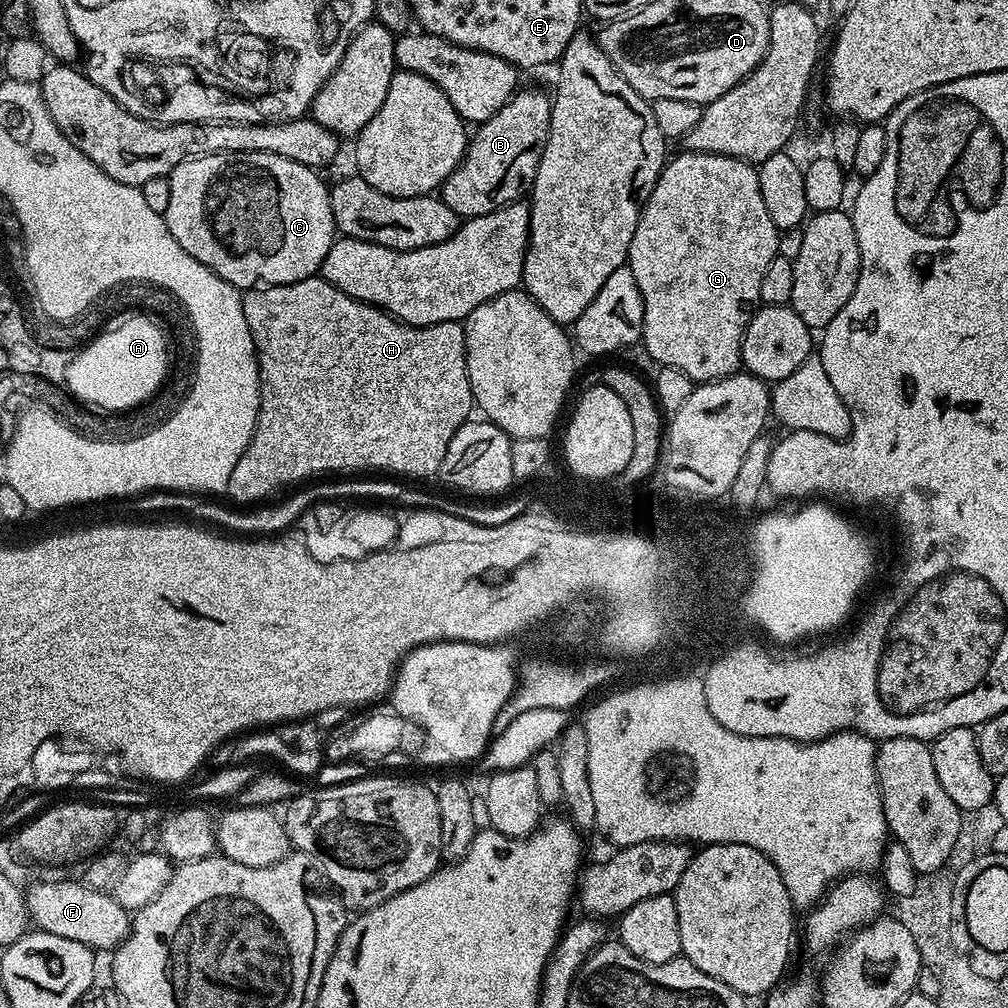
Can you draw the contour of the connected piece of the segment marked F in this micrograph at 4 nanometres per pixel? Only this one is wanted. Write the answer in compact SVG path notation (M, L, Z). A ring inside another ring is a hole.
M48 880L27 889L28 915L37 929L82 942L82 946L97 953L111 953L128 937L130 913L118 906L116 897L99 888L89 888L87 883L76 880Z

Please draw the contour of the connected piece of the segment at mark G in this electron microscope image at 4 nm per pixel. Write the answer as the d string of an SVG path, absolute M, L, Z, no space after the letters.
M681 151L681 156L676 156L665 163L664 168L660 172L660 177L656 180L656 185L652 187L652 192L648 195L648 199L643 201L640 221L634 230L634 238L630 242L630 250L628 251L628 263L626 265L634 274L634 282L638 282L638 290L642 294L642 302L644 303L644 334L642 342L646 346L646 350L650 350L650 354L656 359L657 365L665 368L673 368L674 370L682 370L682 374L689 376L693 382L709 384L712 380L721 380L727 376L735 376L741 371L740 363L740 347L742 346L742 338L746 326L752 320L752 313L756 311L760 304L760 291L762 290L762 278L766 274L766 266L770 266L770 262L778 255L780 250L780 232L774 226L774 222L770 218L770 214L766 214L766 202L762 199L762 186L760 185L760 173L757 165L748 163L747 160L740 160L737 156L719 156L718 154L710 154L709 152L689 152Z

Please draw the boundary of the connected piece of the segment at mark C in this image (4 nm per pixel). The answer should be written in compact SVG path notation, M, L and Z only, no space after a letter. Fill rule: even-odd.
M215 152L209 156L199 156L174 166L174 170L168 173L170 202L162 215L170 234L174 234L174 242L178 242L178 246L182 246L182 250L186 250L186 254L198 258L198 262L202 262L202 266L206 266L211 272L218 274L218 278L230 282L238 289L251 290L257 286L298 282L319 273L326 254L330 254L332 241L337 239L338 236L334 214L328 201L330 188L327 183L324 185L324 180L320 175L321 173L317 169L307 168L302 162L294 162L290 158L282 158L278 154L266 154L265 152Z

